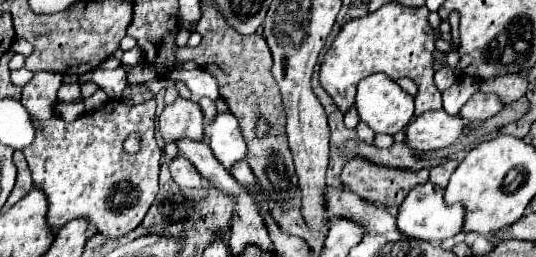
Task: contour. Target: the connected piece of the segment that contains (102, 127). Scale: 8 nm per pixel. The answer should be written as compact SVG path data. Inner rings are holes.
M38 71L22 89L22 105L28 109L36 129L36 137L32 145L24 149L24 155L34 185L48 197L48 223L52 231L58 231L68 221L86 217L106 237L122 237L142 221L158 193L162 151L154 139L156 101L148 99L130 105L122 99L110 99L102 109L64 123L54 113L62 77L60 73ZM38 91L40 103L36 99ZM134 133L140 133L140 151L126 153L124 141Z

